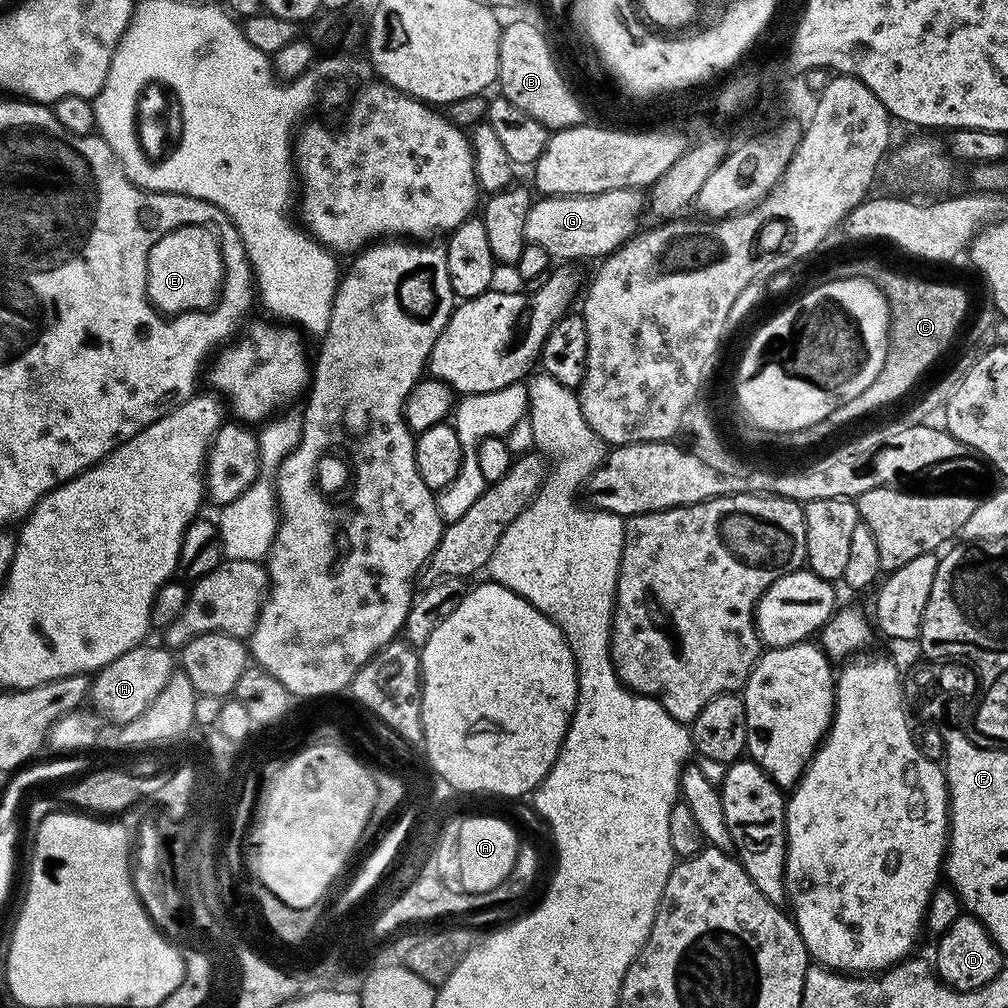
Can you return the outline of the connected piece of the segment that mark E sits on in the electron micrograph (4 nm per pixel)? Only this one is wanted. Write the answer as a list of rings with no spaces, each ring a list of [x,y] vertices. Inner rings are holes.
[[[184,224],[181,228],[170,230],[154,246],[146,262],[146,290],[153,308],[165,317],[180,316],[183,312],[202,312],[217,303],[222,291],[225,274],[224,259],[220,253],[220,241],[213,229],[203,224]]]

